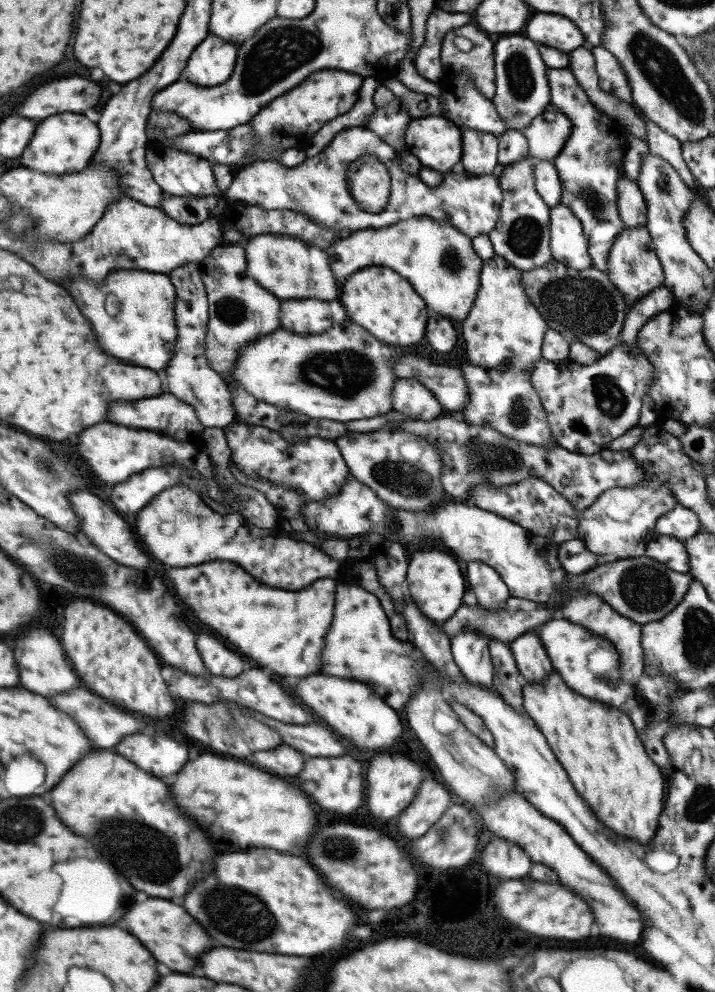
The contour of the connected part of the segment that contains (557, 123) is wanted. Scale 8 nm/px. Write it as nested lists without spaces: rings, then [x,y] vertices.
[[[549,104],[521,131],[526,138],[529,156],[552,161],[563,148],[570,130],[570,120]]]

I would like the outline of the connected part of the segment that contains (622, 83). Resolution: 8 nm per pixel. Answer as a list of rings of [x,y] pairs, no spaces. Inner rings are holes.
[[[591,47],[590,51],[594,58],[599,86],[623,102],[632,103],[631,89],[620,62],[603,47]]]

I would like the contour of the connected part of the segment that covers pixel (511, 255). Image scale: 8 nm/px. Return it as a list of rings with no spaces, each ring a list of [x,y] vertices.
[[[527,157],[504,167],[498,177],[502,194],[499,218],[486,234],[494,254],[520,271],[533,270],[553,259],[548,245],[550,208],[539,198],[533,179],[531,160]]]

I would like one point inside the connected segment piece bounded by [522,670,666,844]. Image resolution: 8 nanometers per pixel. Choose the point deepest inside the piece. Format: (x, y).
(597, 745)

